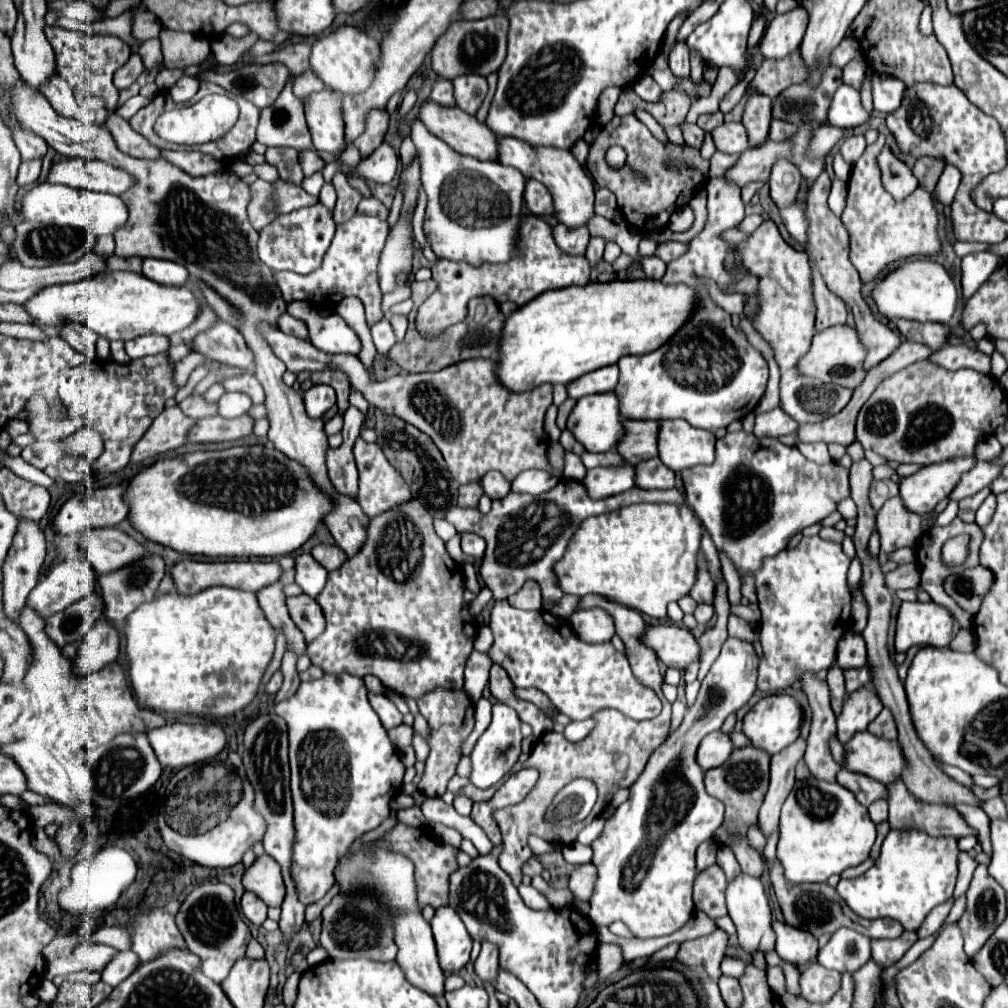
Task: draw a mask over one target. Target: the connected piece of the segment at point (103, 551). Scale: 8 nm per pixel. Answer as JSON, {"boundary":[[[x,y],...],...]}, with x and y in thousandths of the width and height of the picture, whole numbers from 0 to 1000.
{"boundary":[[[114,523],[84,527],[84,531],[80,531],[80,545],[98,570],[130,561],[146,549],[140,539]]]}

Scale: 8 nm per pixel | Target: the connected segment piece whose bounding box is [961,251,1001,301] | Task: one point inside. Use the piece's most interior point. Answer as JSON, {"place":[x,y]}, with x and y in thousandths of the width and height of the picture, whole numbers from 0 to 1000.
{"place":[968,266]}

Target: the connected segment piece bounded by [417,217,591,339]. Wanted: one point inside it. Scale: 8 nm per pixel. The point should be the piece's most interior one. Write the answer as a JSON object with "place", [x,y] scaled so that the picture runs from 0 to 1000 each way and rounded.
{"place":[538,265]}

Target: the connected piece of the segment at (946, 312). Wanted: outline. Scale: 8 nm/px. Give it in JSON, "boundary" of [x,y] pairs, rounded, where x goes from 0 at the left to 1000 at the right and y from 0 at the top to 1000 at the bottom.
{"boundary":[[[898,257],[882,269],[876,277],[870,279],[864,289],[872,311],[882,318],[906,316],[906,318],[934,318],[941,320],[949,303],[949,287],[938,269],[938,265],[926,257]]]}

